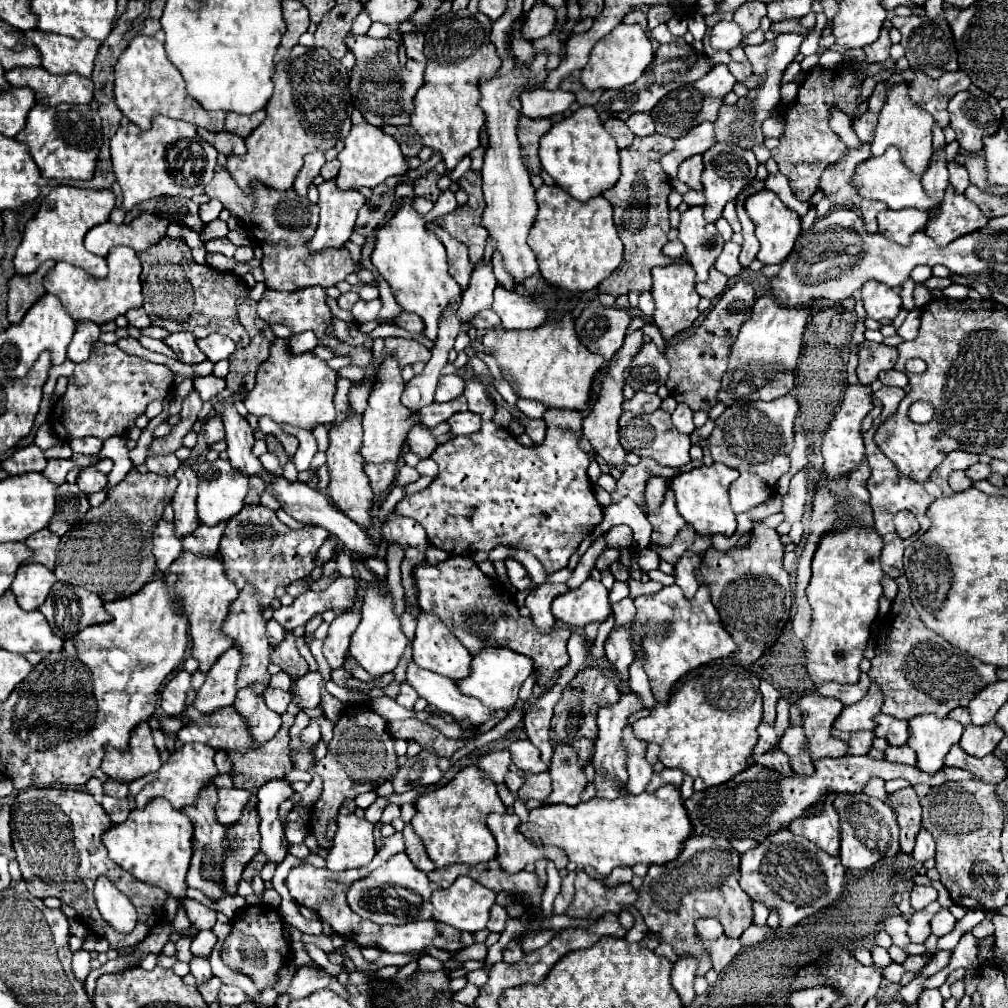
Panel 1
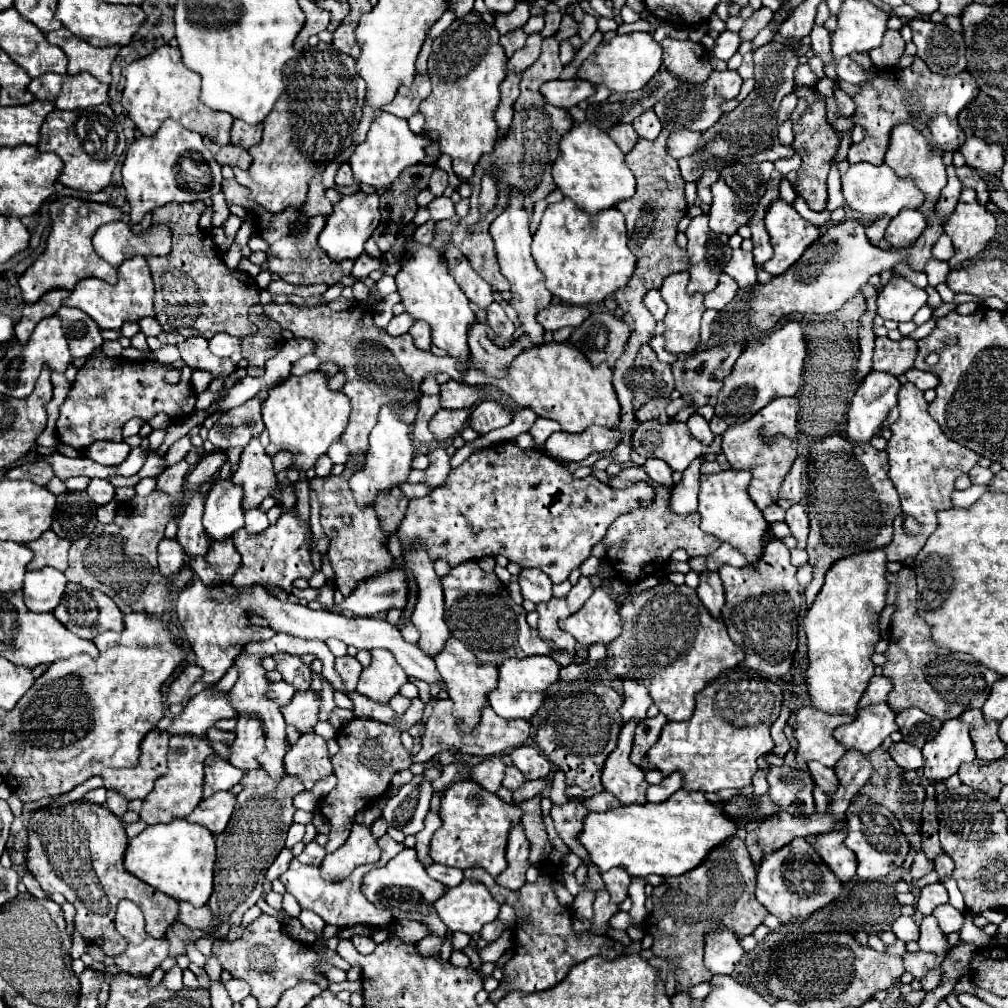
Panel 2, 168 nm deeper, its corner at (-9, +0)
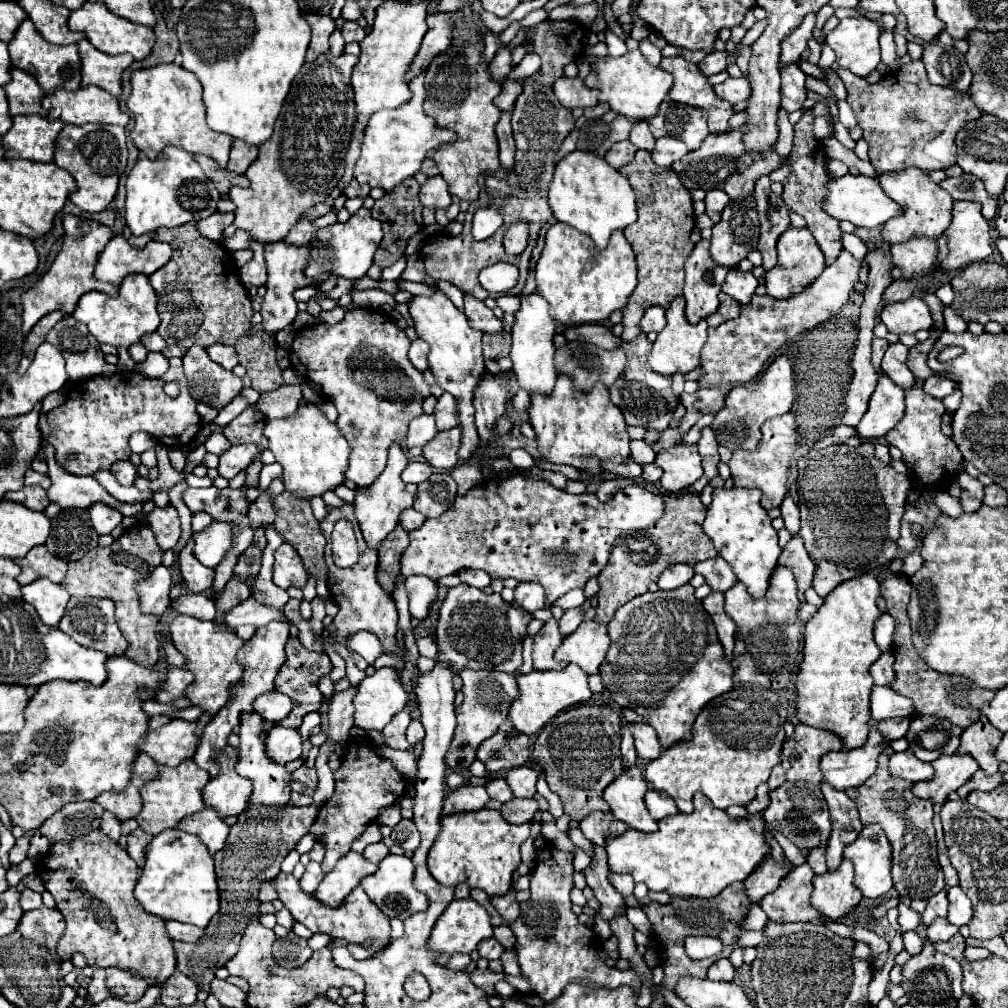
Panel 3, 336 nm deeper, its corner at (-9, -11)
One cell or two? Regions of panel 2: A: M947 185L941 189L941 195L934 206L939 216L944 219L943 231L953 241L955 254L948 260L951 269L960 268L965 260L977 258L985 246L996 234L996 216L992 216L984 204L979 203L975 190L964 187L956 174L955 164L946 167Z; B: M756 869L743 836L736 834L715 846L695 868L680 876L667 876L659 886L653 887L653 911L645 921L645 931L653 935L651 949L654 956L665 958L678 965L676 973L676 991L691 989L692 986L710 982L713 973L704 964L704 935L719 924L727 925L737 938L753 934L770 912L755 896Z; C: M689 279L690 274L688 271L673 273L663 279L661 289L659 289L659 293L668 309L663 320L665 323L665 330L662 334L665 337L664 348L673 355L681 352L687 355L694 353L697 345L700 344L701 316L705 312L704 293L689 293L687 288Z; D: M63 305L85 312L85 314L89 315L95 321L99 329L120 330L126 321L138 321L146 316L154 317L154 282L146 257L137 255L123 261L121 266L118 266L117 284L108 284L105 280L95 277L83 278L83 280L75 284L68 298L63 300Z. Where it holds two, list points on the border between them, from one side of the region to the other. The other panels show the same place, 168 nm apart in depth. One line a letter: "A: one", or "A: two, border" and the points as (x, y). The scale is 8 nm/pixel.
A: two, border (964, 187), (960, 191), (955, 206), (946, 221)
B: one
C: one
D: one

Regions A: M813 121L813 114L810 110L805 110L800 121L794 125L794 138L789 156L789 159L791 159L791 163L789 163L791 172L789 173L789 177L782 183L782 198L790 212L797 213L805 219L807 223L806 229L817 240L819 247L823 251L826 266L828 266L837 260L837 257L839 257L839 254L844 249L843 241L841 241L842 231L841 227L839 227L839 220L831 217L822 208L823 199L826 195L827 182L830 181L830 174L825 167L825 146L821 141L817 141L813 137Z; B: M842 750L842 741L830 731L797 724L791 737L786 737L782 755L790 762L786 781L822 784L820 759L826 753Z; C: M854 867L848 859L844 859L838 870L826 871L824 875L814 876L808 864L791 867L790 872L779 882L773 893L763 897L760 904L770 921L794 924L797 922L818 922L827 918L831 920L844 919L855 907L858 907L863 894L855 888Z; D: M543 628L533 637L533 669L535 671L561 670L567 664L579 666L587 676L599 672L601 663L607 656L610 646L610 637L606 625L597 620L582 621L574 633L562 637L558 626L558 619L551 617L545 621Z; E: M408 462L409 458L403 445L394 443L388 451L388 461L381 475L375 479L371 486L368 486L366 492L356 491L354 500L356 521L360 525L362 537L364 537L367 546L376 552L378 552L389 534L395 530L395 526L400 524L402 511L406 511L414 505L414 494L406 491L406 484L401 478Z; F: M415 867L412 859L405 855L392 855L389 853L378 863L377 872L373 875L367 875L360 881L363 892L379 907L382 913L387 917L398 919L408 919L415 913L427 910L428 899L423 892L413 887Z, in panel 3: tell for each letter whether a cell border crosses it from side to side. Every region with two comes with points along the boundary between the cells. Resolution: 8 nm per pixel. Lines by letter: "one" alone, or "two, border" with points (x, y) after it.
A: one
B: one
C: two, border (814, 876), (811, 879), (812, 891), (809, 901), (822, 918)
D: two, border (563, 637), (553, 656), (558, 661), (567, 663)
E: one
F: one

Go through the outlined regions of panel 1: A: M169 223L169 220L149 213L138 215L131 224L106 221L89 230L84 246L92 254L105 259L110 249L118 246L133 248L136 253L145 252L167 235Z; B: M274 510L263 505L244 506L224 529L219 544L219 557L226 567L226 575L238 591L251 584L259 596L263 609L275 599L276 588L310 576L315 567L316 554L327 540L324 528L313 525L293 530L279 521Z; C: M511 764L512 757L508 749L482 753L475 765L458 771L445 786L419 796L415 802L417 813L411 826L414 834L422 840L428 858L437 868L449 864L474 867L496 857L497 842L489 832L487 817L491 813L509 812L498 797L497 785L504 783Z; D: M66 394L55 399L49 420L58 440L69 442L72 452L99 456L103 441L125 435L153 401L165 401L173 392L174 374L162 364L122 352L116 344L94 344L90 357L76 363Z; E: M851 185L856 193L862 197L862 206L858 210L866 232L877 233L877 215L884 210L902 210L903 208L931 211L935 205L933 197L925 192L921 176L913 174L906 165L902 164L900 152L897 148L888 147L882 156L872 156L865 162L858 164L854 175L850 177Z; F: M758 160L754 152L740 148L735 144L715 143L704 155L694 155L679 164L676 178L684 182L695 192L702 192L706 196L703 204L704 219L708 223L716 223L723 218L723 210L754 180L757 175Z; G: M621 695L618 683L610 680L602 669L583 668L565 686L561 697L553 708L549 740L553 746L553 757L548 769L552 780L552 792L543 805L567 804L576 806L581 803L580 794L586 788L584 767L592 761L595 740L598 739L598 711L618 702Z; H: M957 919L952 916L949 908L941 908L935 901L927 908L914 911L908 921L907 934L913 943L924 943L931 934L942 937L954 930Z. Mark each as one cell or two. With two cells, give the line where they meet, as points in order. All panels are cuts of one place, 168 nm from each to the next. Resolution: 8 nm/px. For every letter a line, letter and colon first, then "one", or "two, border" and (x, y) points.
A: one
B: one
C: two, border (475, 764), (485, 775), (496, 785)
D: two, border (67, 441), (87, 436), (95, 436), (102, 441)
E: two, border (863, 199), (881, 201), (887, 208)
F: two, border (703, 155), (703, 170), (700, 176), (702, 191)
G: two, border (553, 747), (557, 743), (570, 745), (576, 753), (577, 762), (583, 768)
H: two, border (940, 907), (929, 920), (931, 933)

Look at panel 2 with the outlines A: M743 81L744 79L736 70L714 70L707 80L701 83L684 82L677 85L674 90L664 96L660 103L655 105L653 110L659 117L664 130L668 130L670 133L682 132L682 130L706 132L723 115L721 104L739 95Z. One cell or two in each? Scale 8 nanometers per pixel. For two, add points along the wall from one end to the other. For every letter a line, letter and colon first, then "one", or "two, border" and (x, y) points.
A: one

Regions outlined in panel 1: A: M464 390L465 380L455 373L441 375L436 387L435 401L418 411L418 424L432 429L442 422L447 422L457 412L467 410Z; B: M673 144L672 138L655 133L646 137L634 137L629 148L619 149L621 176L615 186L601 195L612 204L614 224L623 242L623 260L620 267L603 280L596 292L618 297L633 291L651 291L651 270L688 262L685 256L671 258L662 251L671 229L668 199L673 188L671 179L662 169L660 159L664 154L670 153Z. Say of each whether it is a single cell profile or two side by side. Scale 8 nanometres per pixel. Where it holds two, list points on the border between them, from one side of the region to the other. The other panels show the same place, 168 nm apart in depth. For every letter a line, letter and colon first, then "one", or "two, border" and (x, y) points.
A: two, border (462, 395), (460, 394), (444, 402), (435, 401)
B: one

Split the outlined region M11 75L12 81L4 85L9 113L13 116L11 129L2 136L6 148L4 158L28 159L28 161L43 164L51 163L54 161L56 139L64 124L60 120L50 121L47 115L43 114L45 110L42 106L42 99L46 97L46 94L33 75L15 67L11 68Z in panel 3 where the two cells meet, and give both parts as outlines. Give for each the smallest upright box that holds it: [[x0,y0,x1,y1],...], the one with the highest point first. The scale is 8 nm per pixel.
[[4,67,46,116],[2,114,63,162]]

